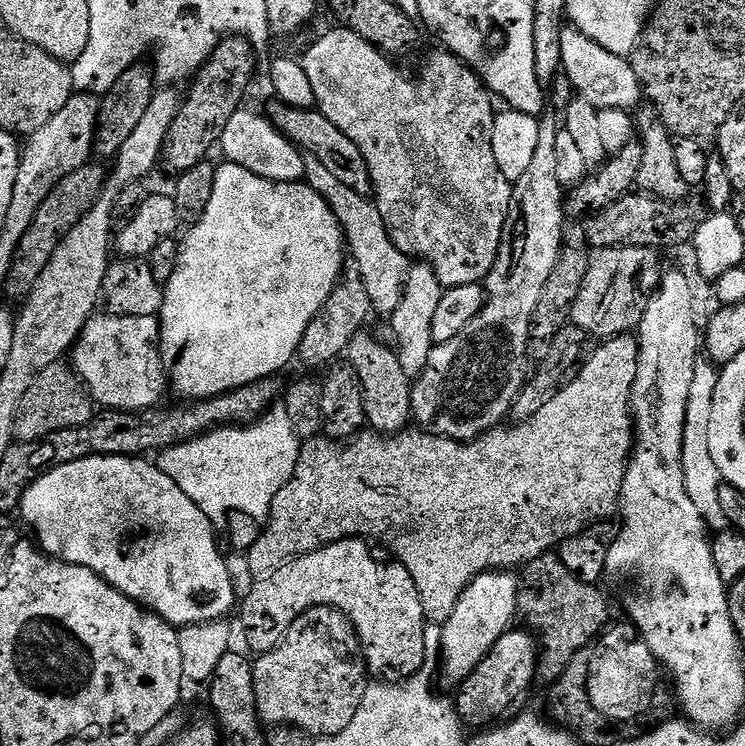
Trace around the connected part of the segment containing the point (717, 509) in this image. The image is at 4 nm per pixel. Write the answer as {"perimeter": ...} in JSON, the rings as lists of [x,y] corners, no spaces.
{"perimeter":[[[707,358],[697,361],[694,382],[690,382],[690,398],[686,402],[686,430],[682,430],[682,470],[686,478],[686,490],[698,514],[702,514],[705,524],[716,534],[729,527],[726,515],[722,514],[719,497],[722,483],[720,468],[714,466],[714,457],[710,455],[710,414],[714,411],[714,390],[718,390],[719,381],[717,365]]]}

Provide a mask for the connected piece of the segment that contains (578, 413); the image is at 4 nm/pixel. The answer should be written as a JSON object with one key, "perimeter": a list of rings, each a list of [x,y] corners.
{"perimeter":[[[632,334],[614,336],[603,341],[604,344],[593,351],[592,356],[582,366],[582,370],[569,382],[538,414],[529,420],[513,423],[513,428],[501,426],[485,432],[478,440],[461,442],[445,436],[435,436],[433,432],[423,430],[405,430],[395,434],[361,434],[347,442],[337,442],[327,438],[313,438],[303,441],[298,454],[298,466],[294,466],[294,474],[282,490],[278,490],[278,498],[274,498],[272,509],[263,525],[258,542],[250,546],[246,553],[248,572],[253,581],[265,580],[273,576],[282,566],[289,564],[297,556],[305,556],[339,540],[353,538],[373,538],[384,536],[384,544],[393,552],[395,559],[406,570],[410,570],[410,578],[414,578],[414,586],[418,586],[418,598],[422,598],[424,619],[428,624],[443,626],[454,614],[454,606],[458,606],[458,598],[483,572],[489,570],[516,570],[532,560],[541,559],[553,551],[566,538],[578,534],[590,524],[608,522],[617,515],[622,494],[622,482],[626,478],[628,461],[632,459],[634,447],[634,413],[632,411],[632,387],[638,374],[638,358],[640,345]]]}

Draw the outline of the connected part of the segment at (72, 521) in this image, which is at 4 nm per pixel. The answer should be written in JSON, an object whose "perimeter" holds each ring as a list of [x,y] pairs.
{"perimeter":[[[91,456],[41,471],[20,499],[18,515],[36,531],[35,543],[46,556],[94,570],[110,586],[179,630],[207,620],[224,620],[238,604],[232,572],[220,553],[217,529],[155,463],[135,456]]]}

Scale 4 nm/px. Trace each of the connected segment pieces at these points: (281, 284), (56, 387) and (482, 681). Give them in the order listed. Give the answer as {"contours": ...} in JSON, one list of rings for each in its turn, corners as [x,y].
{"contours":[[[[221,163],[215,172],[216,189],[210,198],[210,206],[206,206],[206,214],[198,223],[187,229],[188,237],[180,244],[180,257],[174,274],[163,285],[164,304],[160,308],[160,355],[164,358],[167,379],[170,388],[188,402],[209,400],[236,388],[246,386],[250,382],[258,382],[267,376],[283,373],[283,368],[291,360],[297,359],[302,334],[306,334],[306,326],[315,318],[325,302],[330,298],[334,286],[340,281],[340,274],[346,267],[346,237],[340,219],[334,214],[322,194],[318,194],[307,182],[294,184],[271,184],[268,180],[258,178],[258,174],[250,174],[250,170],[242,170],[242,166]]],[[[67,363],[51,364],[34,378],[34,386],[26,390],[26,398],[22,398],[22,406],[18,406],[14,436],[20,442],[44,442],[58,430],[77,428],[90,422],[93,415],[94,401],[80,383],[79,376]]],[[[516,631],[504,632],[502,638],[498,638],[498,642],[490,646],[490,654],[486,654],[486,658],[482,658],[482,662],[478,662],[478,666],[474,666],[472,673],[455,689],[456,716],[461,725],[469,729],[472,727],[472,730],[484,730],[495,725],[501,718],[509,715],[507,712],[511,710],[512,703],[531,686],[532,679],[537,679],[539,643],[531,631]]]]}

